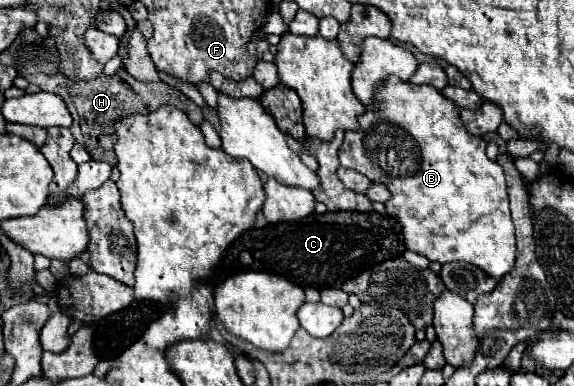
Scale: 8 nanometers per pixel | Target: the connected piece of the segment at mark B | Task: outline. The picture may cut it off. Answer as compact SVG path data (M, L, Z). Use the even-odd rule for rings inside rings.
M390 75L376 85L374 103L358 115L358 123L358 131L346 131L338 151L340 163L390 189L392 199L386 203L386 211L402 223L406 247L410 251L438 263L466 261L478 265L494 279L500 279L500 275L506 275L514 267L516 237L508 209L504 171L496 161L486 157L484 139L466 131L454 103L434 87L414 87Z

